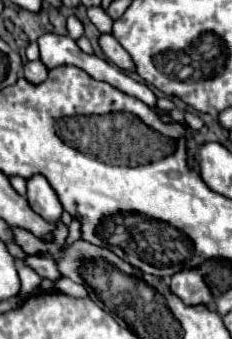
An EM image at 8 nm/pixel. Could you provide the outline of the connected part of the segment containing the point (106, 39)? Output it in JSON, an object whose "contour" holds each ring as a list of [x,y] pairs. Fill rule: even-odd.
{"contour":[[[101,34],[99,36],[99,46],[103,50],[103,54],[107,56],[107,60],[111,60],[115,66],[119,66],[121,70],[135,70],[131,56],[127,54],[127,50],[115,40],[113,34]]]}

